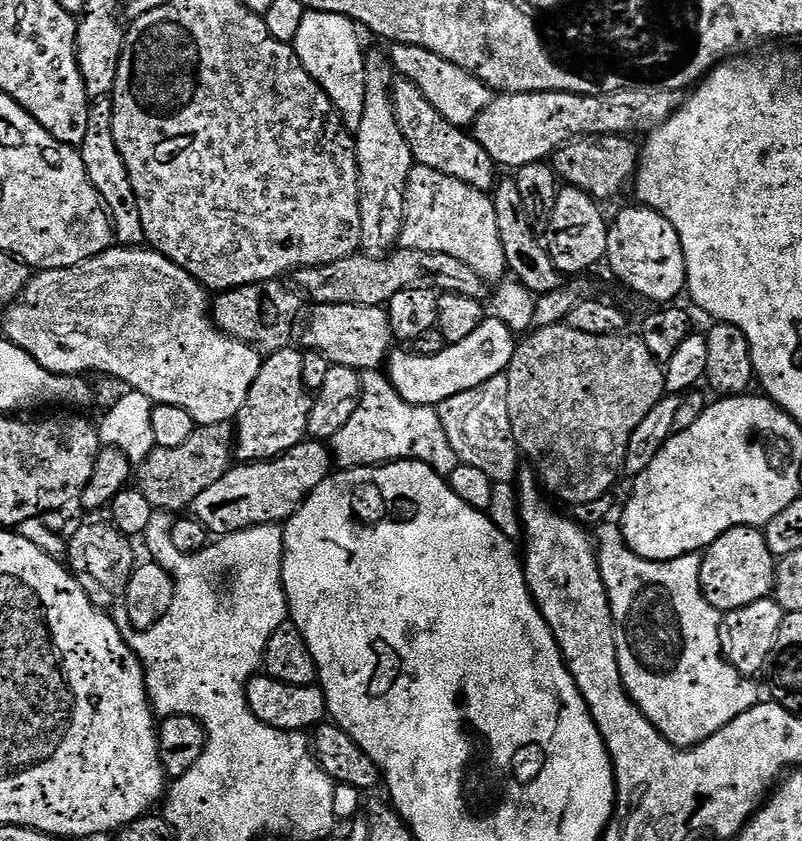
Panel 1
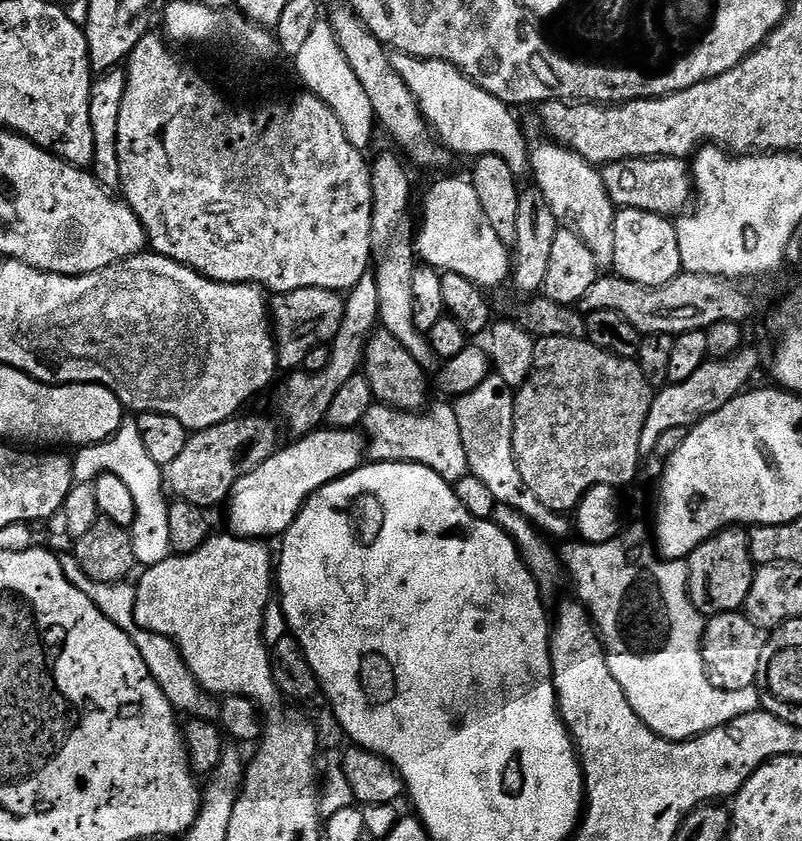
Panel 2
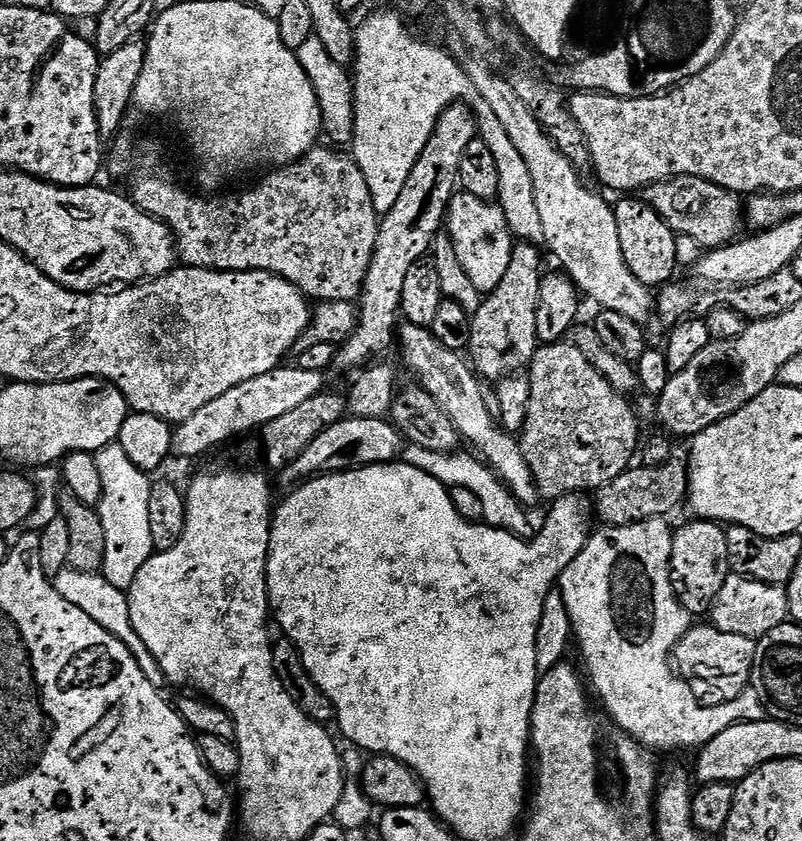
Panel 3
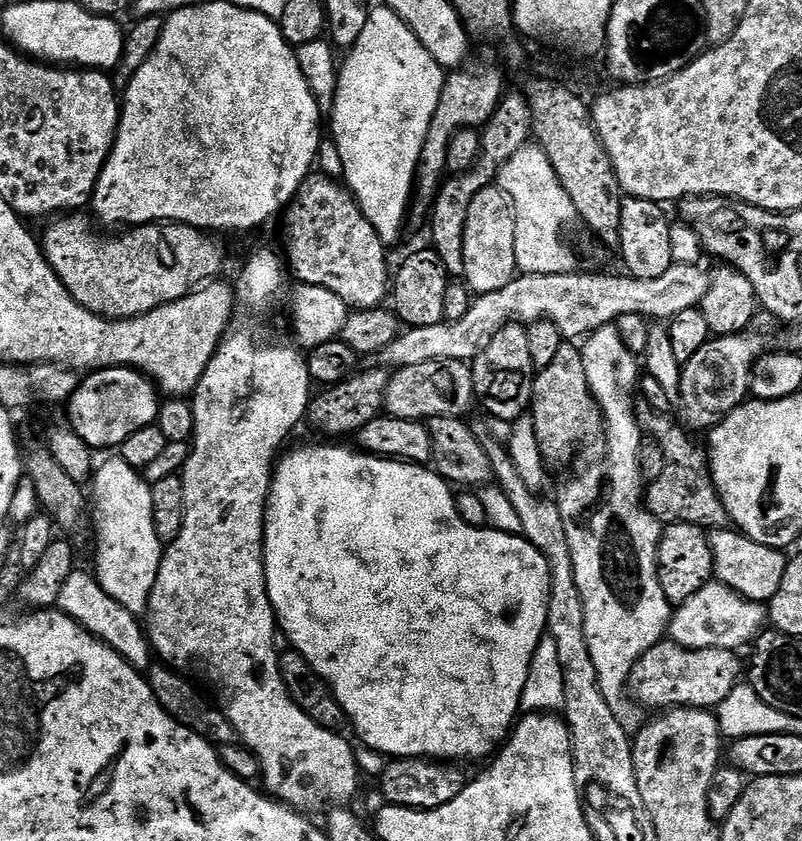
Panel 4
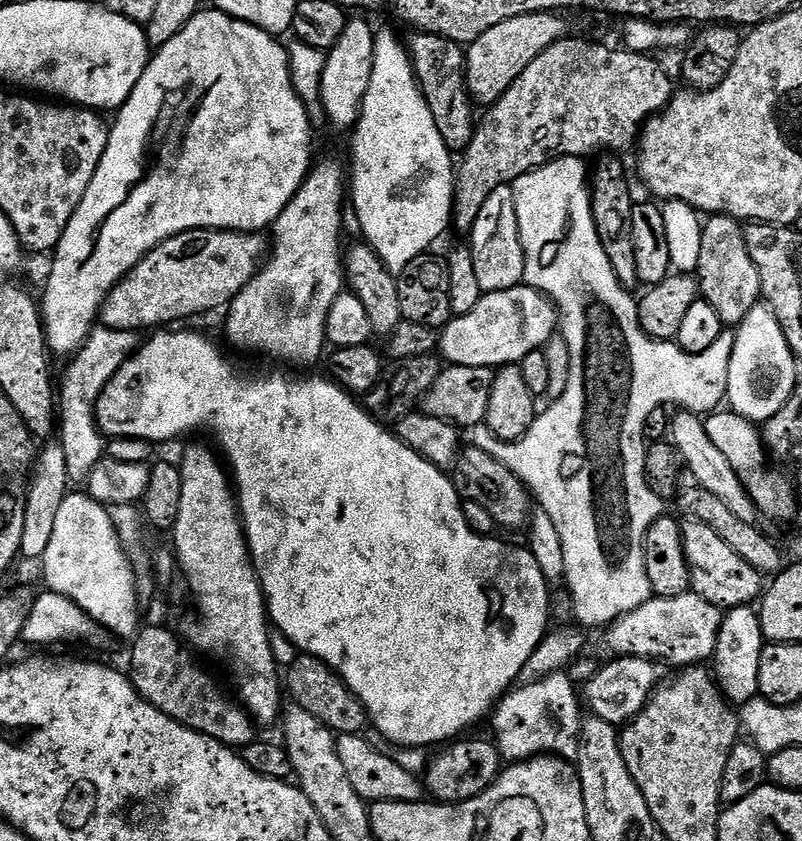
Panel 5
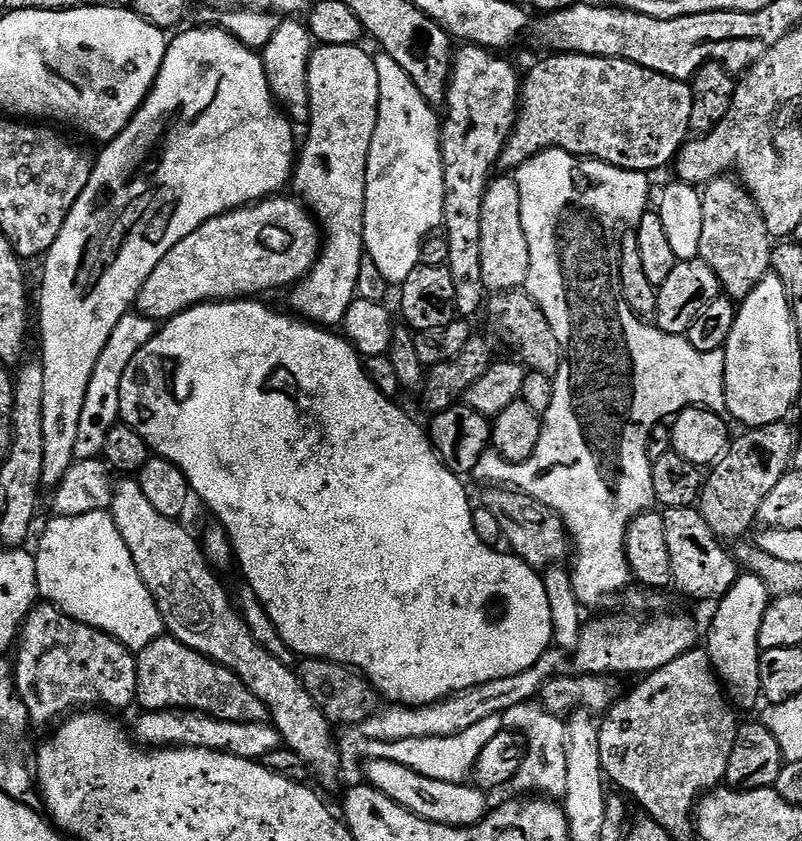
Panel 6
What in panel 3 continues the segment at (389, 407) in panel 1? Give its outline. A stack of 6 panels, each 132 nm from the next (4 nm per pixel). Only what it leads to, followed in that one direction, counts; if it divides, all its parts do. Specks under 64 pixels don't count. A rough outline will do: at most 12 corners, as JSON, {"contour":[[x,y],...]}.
{"contour":[[417,444],[403,463],[449,489],[474,490],[483,523],[524,540],[536,535],[529,509],[471,451]]}

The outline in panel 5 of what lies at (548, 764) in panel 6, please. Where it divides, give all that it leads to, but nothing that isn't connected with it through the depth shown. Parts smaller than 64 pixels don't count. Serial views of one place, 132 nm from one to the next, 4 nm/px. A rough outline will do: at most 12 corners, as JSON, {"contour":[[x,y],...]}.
{"contour":[[565,671],[511,689],[491,717],[505,761],[579,759]]}

